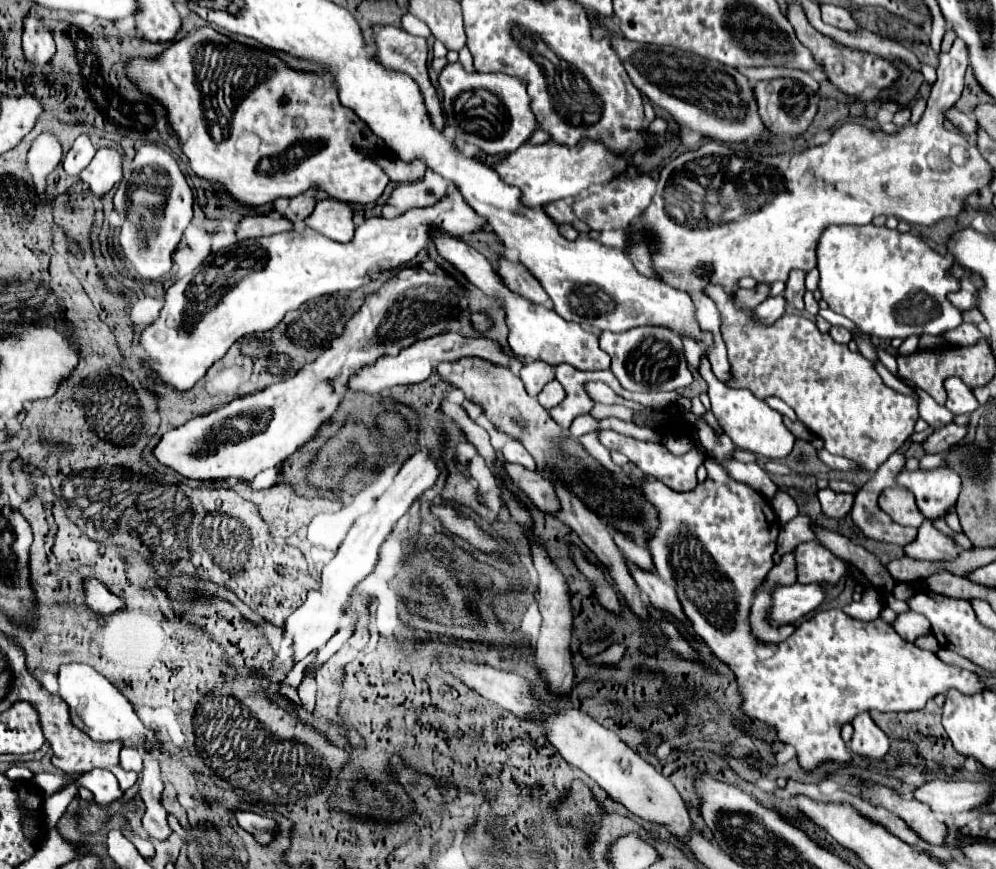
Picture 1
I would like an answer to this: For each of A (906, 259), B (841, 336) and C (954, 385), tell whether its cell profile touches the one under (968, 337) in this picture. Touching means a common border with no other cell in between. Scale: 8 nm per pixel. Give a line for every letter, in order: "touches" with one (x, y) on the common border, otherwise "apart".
A: touches (949, 329)
B: apart
C: apart

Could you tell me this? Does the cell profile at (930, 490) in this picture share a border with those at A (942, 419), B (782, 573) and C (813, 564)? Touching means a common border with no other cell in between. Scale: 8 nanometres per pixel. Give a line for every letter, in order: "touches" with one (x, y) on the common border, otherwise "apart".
A: apart
B: apart
C: apart

